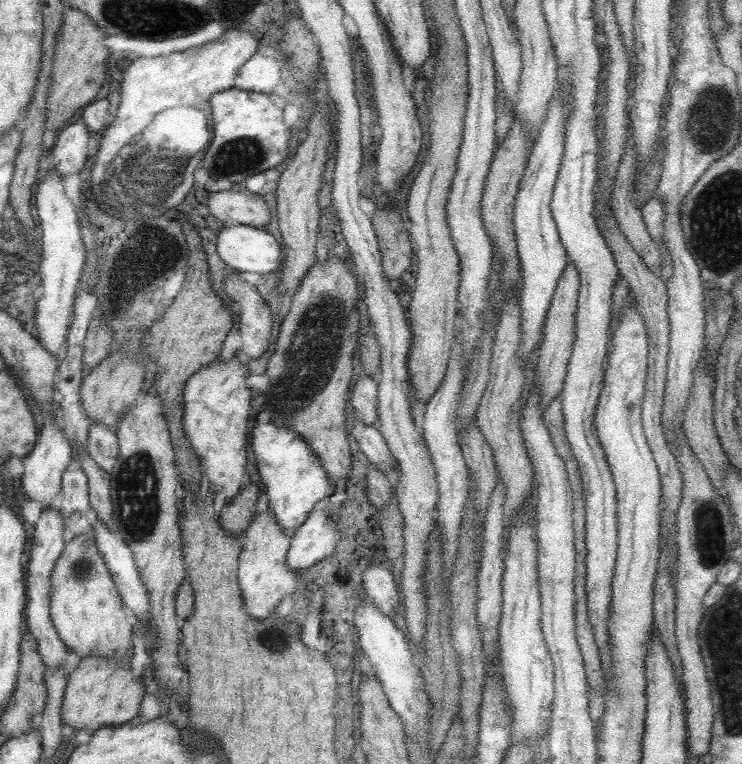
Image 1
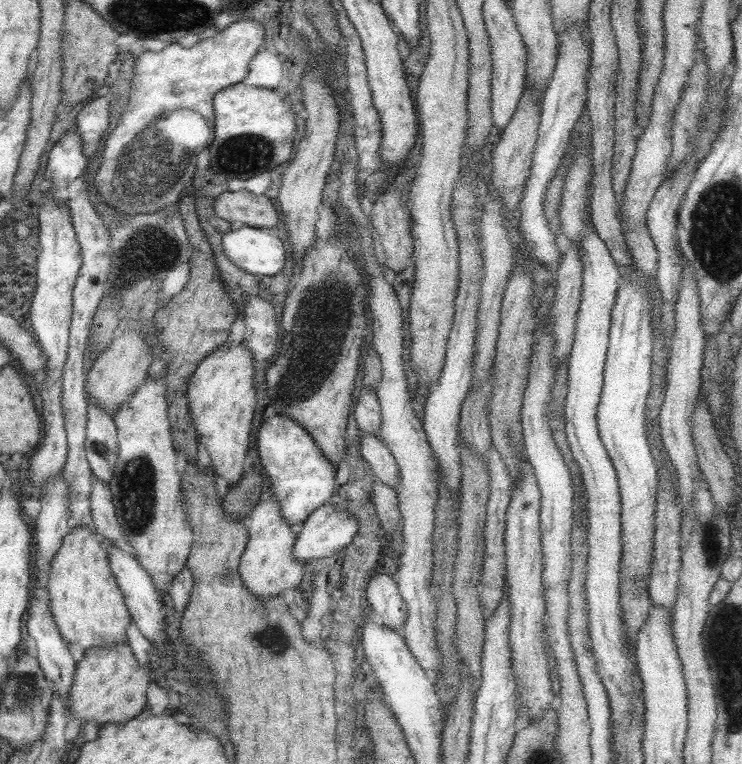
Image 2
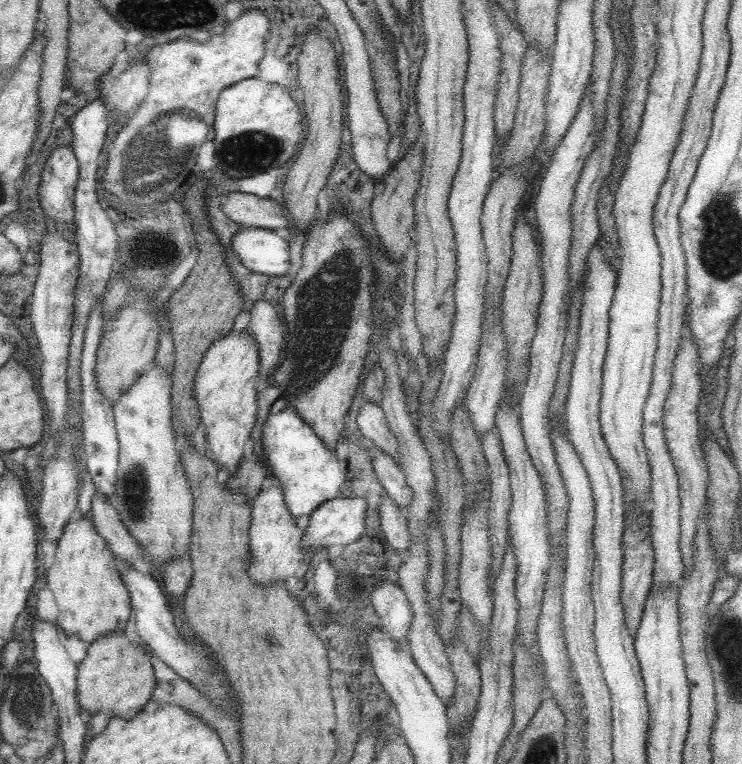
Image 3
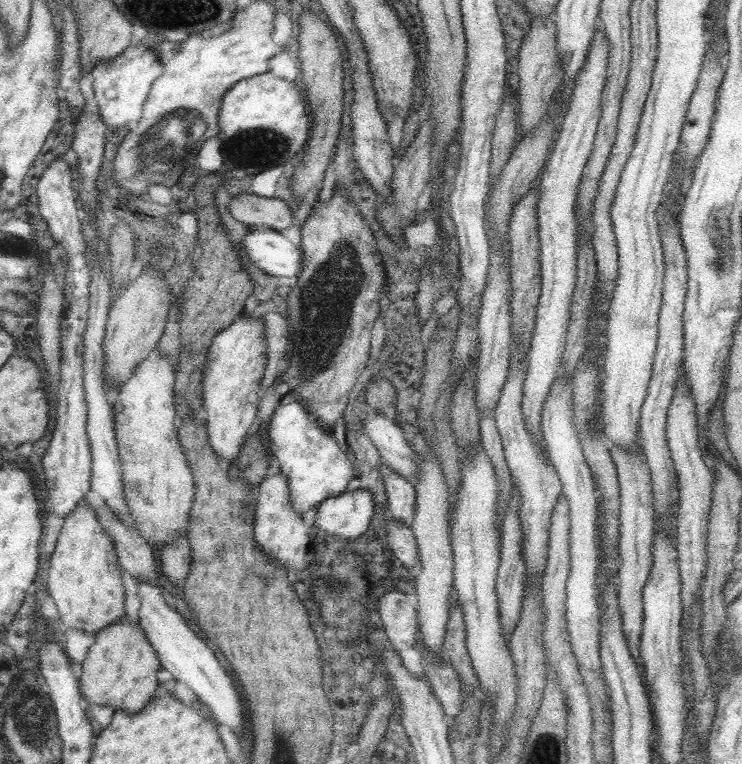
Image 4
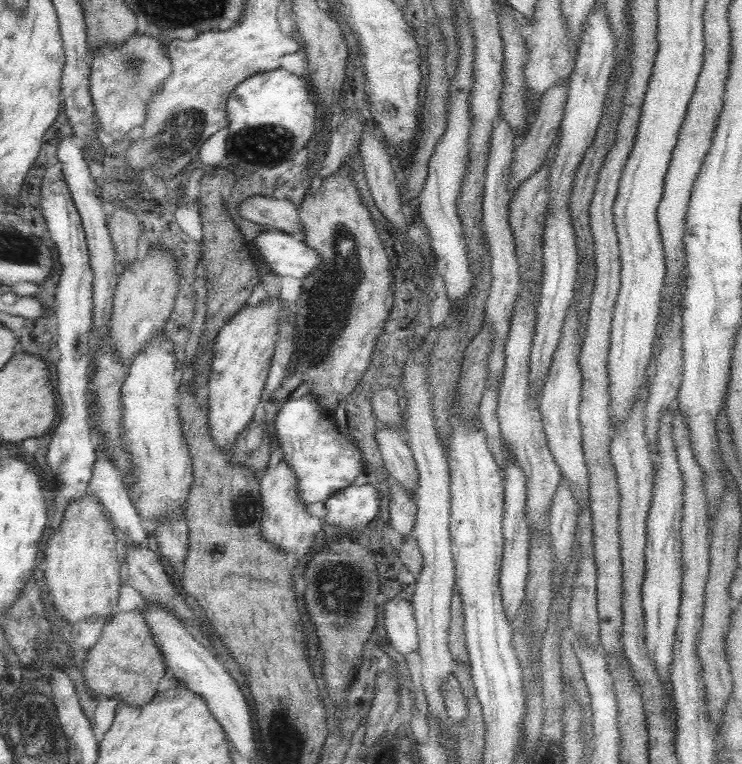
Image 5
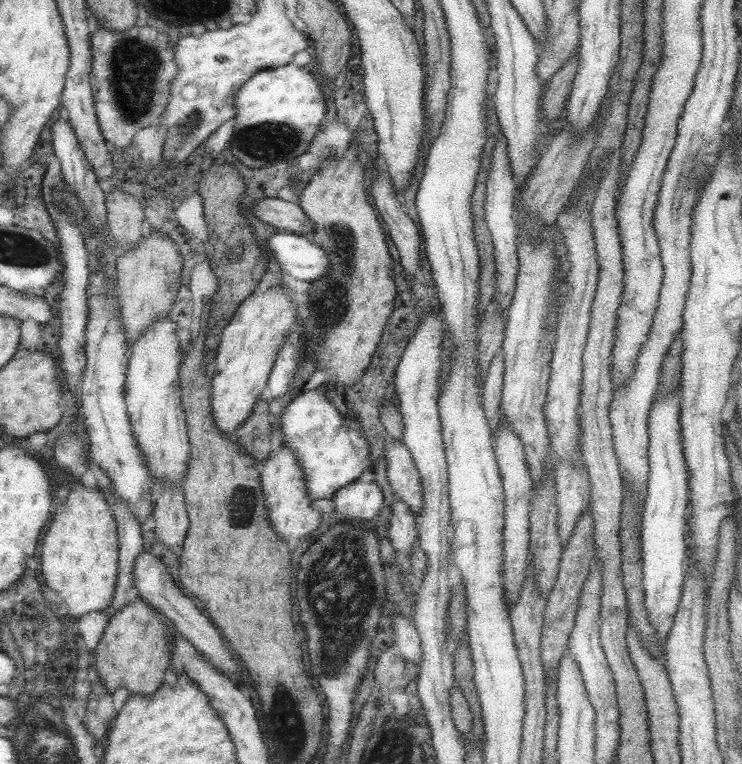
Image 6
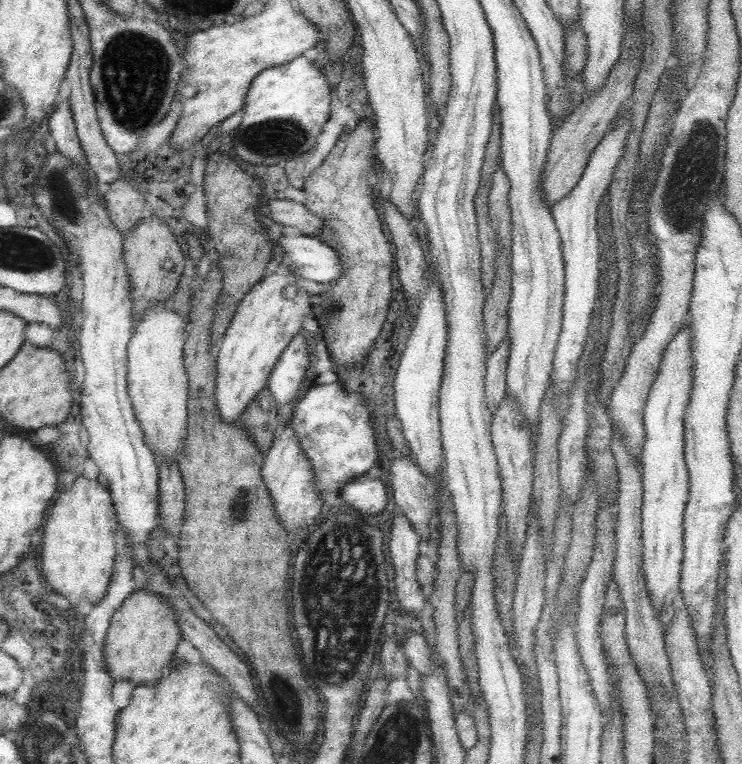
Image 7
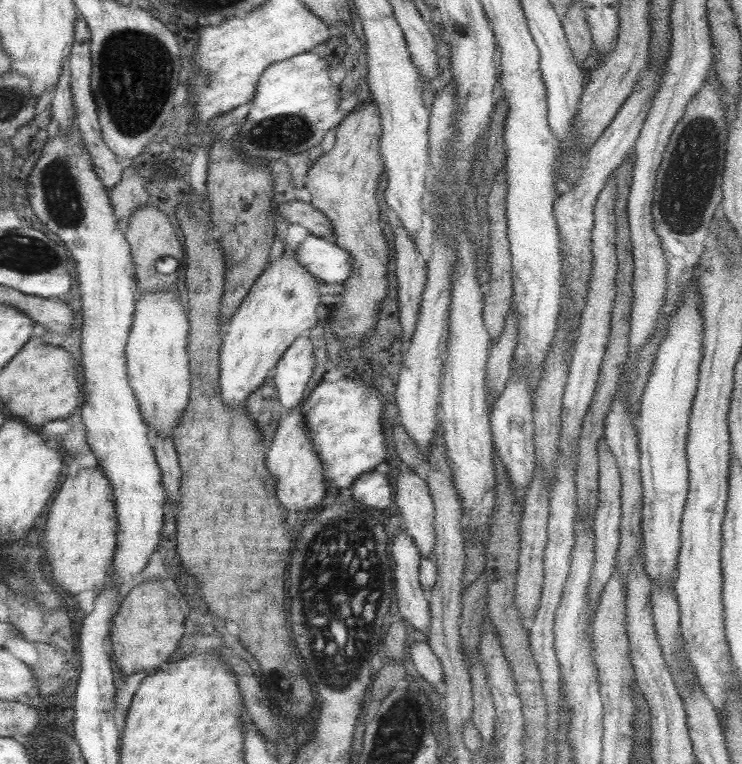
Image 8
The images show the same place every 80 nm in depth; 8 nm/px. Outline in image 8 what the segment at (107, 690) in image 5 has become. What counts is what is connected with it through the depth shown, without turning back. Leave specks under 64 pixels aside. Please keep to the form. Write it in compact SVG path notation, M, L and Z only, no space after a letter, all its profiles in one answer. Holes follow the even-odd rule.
M159 578L136 584L124 591L118 611L110 620L110 661L118 674L144 674L155 672L175 652L179 639L188 632L188 620L178 600L164 590Z

